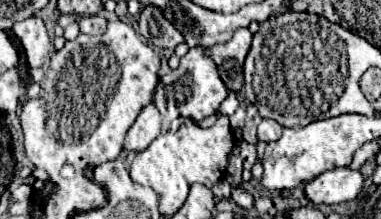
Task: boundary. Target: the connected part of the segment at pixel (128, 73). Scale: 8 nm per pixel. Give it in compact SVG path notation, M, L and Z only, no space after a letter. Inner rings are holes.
M110 21L106 33L102 35L78 35L74 41L52 55L50 69L42 79L42 93L22 105L20 121L24 131L26 157L40 169L50 173L60 173L60 169L70 163L76 171L94 169L100 163L112 161L120 155L124 135L140 115L140 111L152 101L154 87L158 83L160 55L156 55L140 37L130 23Z

